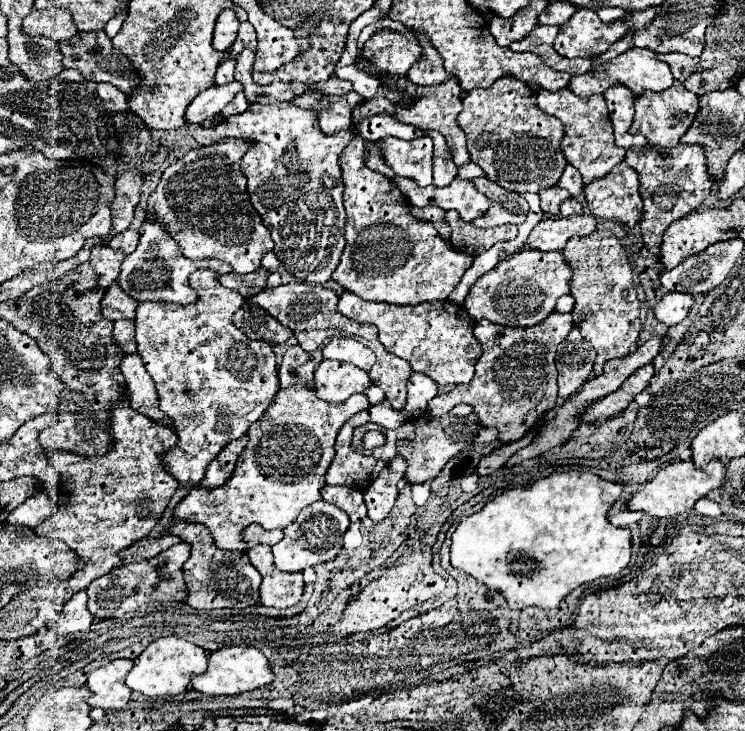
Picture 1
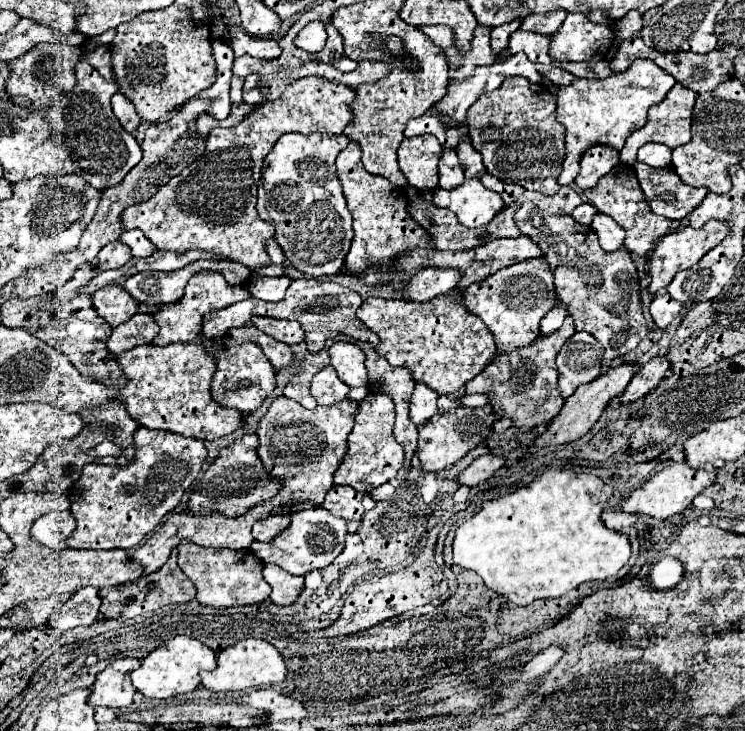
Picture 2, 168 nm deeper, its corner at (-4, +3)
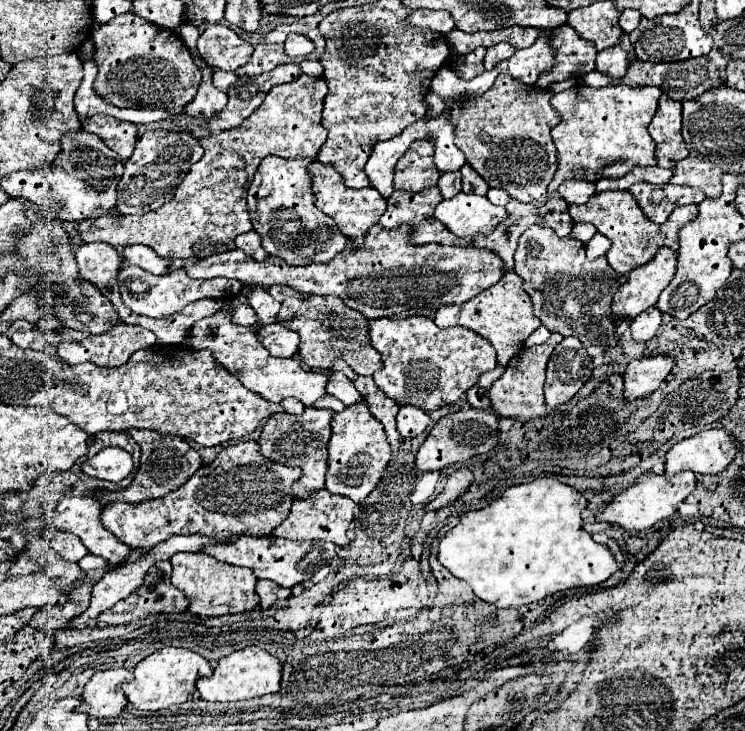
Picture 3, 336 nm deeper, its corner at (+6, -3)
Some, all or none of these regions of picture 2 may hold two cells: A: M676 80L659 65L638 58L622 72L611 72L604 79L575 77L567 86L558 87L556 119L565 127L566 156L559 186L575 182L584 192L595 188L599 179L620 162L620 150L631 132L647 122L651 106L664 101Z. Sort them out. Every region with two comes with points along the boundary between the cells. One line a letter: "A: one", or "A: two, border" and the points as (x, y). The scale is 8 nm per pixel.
A: two, border (619, 152), (605, 141), (592, 144), (580, 156), (579, 169), (574, 179), (575, 181)

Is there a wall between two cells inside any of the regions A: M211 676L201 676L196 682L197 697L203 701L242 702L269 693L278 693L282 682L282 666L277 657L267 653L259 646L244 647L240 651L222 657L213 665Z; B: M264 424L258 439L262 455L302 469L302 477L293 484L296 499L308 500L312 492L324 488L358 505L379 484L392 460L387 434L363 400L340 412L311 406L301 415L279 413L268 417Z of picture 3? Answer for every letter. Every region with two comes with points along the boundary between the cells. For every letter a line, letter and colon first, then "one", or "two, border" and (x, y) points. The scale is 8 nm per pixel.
A: one
B: two, border (334, 412), (330, 421), (331, 433), (327, 441), (327, 465), (324, 475), (324, 487)

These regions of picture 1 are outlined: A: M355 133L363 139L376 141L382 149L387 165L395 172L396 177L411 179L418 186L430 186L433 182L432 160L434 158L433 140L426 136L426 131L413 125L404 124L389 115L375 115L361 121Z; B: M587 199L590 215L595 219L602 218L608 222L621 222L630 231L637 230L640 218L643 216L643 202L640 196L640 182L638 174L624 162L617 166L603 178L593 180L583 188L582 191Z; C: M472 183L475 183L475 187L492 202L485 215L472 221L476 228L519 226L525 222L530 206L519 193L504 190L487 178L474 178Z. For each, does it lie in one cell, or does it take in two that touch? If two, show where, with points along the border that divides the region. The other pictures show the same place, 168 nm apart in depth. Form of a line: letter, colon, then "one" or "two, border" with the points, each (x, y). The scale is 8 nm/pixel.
A: two, border (425, 135), (412, 139), (402, 139), (389, 135), (377, 142)
B: one
C: one

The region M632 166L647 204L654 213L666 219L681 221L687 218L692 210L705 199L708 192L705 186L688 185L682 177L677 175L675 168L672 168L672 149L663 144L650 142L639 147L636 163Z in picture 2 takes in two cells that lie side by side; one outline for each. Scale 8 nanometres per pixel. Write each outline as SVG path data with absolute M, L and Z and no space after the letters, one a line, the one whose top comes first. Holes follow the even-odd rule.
M656 142L646 143L637 150L637 160L653 168L672 166L672 149Z
M645 163L632 164L645 200L652 211L674 221L688 217L705 199L705 186L692 186L677 175L672 166L653 168Z

